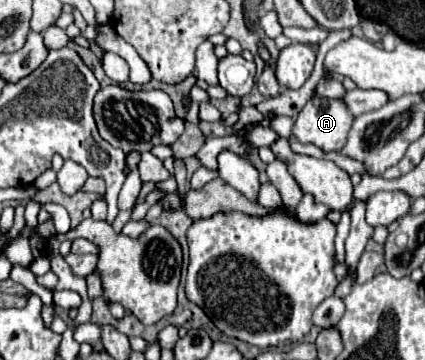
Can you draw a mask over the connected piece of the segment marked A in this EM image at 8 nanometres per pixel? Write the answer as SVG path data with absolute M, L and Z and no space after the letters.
M312 97L296 117L292 133L300 143L314 143L324 153L332 153L346 145L352 121L354 115L344 101Z

